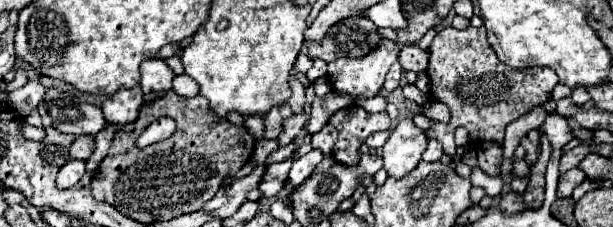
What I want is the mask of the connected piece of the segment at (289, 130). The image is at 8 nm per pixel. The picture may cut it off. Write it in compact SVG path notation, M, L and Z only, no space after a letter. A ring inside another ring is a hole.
M295 114L295 116L291 116L291 118L287 118L287 120L283 120L283 130L281 130L281 134L279 134L279 146L287 146L289 142L293 142L299 134L301 134L301 130L303 130L303 126L305 126L305 114Z

